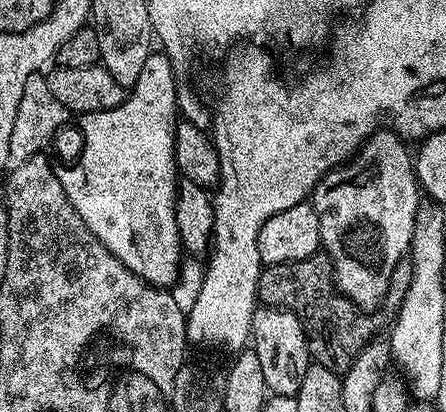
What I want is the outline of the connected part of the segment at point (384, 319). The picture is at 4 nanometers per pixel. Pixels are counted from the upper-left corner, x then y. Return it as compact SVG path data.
M318 251L307 259L264 266L257 284L257 300L261 305L273 305L276 309L286 309L294 313L299 323L303 323L310 358L333 373L343 375L361 354L362 347L374 340L384 325L385 328L392 326L401 310L409 279L408 272L398 272L390 281L385 300L378 308L372 311L358 309L342 293L338 293L337 286L333 284L333 265L326 253Z

